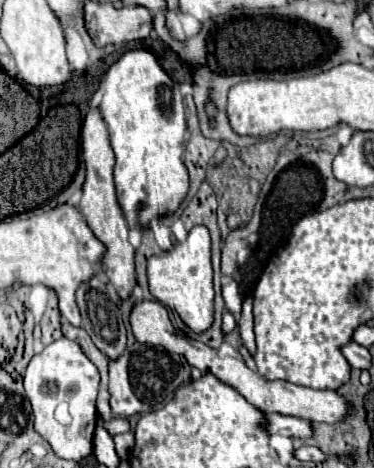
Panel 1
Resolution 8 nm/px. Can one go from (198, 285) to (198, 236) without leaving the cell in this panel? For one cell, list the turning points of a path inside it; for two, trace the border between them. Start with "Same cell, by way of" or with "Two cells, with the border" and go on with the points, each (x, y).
Same cell, by way of (200, 277)

